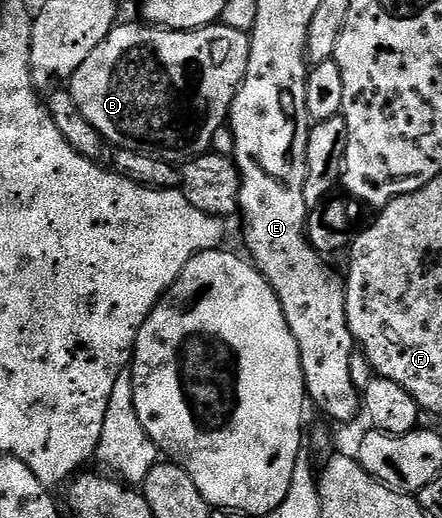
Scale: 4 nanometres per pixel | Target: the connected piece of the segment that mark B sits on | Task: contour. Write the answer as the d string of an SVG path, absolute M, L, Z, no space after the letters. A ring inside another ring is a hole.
M139 21L132 22L129 26L117 24L112 27L110 36L82 60L82 64L76 69L67 83L66 89L72 95L74 104L78 104L82 116L90 120L90 124L96 131L104 137L105 143L116 150L133 150L139 154L149 154L152 158L161 158L173 164L183 164L200 154L207 154L211 151L211 140L214 132L229 121L232 112L232 101L246 76L248 67L248 57L250 56L249 35L238 32L234 28L226 28L222 24L205 24L198 30L170 30L162 26L151 24L141 24Z

